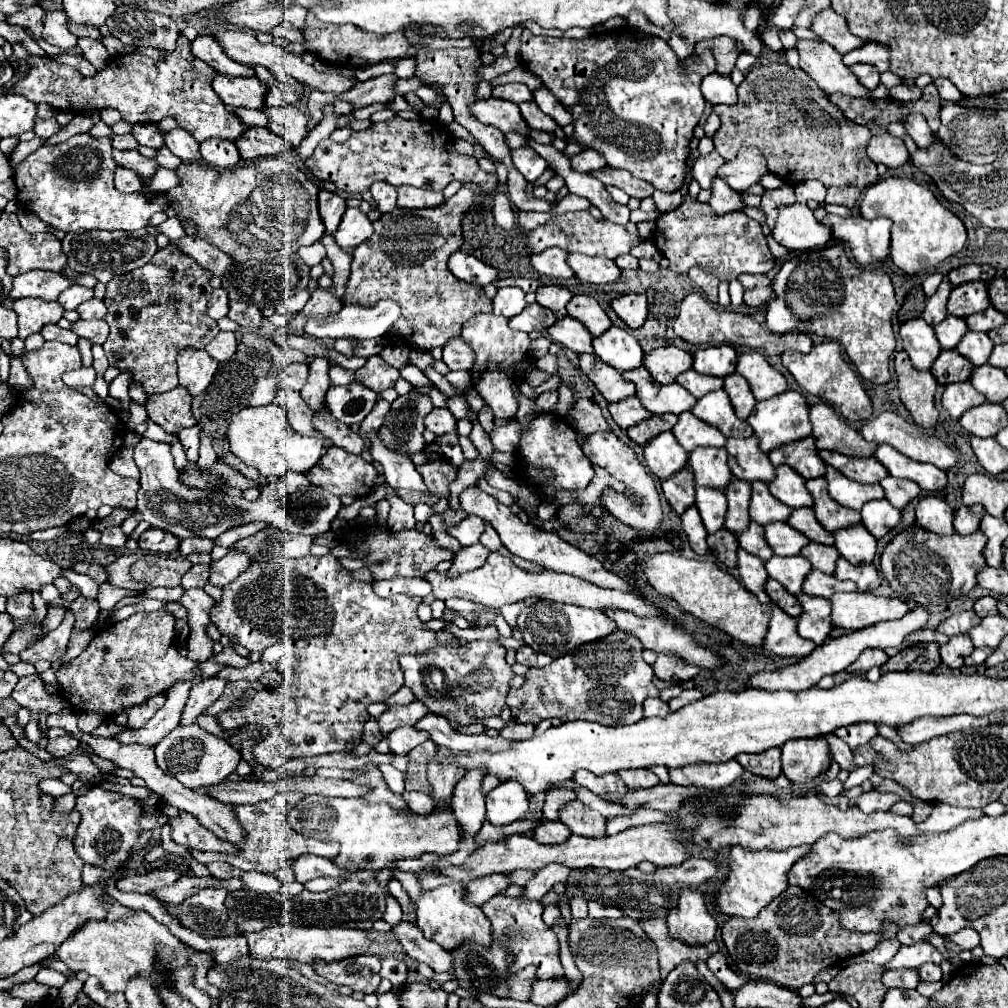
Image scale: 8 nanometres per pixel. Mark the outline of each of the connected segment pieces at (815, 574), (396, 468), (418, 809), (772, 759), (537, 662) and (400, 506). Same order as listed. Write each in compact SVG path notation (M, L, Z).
M811 570L803 584L803 592L809 596L819 596L819 598L831 598L835 592L855 592L853 582L843 582L837 580L835 576L827 576L819 570Z
M377 432L369 434L371 440L371 456L373 460L379 460L379 464L385 468L387 484L391 488L413 488L413 490L427 490L423 484L421 474L415 470L415 464L407 454L401 454L399 450L387 448Z
M405 791L402 797L411 810L414 810L419 815L426 816L434 810L435 805L428 795L423 794L425 793Z
M771 748L759 756L747 756L741 754L737 756L737 762L743 764L743 768L755 776L763 776L769 780L775 780L781 774L781 750L779 748Z
M525 646L525 648L519 648L517 650L517 662L519 664L525 664L525 666L543 666L545 662L545 654L541 654L541 652L535 652L533 648L529 648L529 646Z
M387 488L387 500L391 504L391 512L389 512L389 530L393 532L401 532L401 530L411 530L415 528L415 518L413 518L413 506L405 504L399 496L393 494L391 488Z

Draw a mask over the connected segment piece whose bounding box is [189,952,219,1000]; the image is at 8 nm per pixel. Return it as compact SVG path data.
M199 952L199 954L193 954L189 958L189 966L195 968L195 986L203 992L207 992L211 996L211 1000L219 1000L219 990L215 986L211 986L205 978L209 966L215 962L213 954L211 952Z

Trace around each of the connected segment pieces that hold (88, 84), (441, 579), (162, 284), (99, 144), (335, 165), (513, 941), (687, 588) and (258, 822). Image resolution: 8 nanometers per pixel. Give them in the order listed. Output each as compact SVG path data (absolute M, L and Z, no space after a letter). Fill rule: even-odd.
M183 34L177 38L177 46L173 52L163 52L159 48L135 48L131 54L111 58L107 66L97 72L91 78L83 78L79 70L59 64L55 60L47 60L41 56L29 56L29 62L33 62L29 74L11 90L15 94L25 96L27 100L35 104L51 104L57 110L103 110L103 108L115 108L121 112L121 118L129 124L157 124L167 116L173 116L181 120L181 128L191 132L191 136L201 144L201 140L209 138L221 138L221 140L231 140L235 142L247 126L235 116L233 110L223 106L219 96L215 96L215 90L211 88L211 80L217 76L215 68L205 64L203 60L195 58L191 52L191 40L187 40Z
M489 554L487 562L481 568L463 572L459 576L449 576L449 572L437 572L437 570L429 570L423 576L431 586L433 586L433 596L447 600L451 596L457 598L465 598L465 600L473 600L473 602L481 602L485 606L491 608L501 608L505 604L513 604L513 602L521 602L521 600L529 600L529 598L541 598L541 600L551 600L551 602L569 602L575 606L585 606L585 608L625 608L629 612L635 612L637 616L651 616L651 614L659 614L659 610L651 608L643 598L635 596L635 594L627 594L627 592L615 592L615 590L605 590L599 586L593 586L585 580L579 580L575 576L569 574L559 574L559 572L551 572L551 570L541 570L541 572L529 572L519 568L517 564L513 564L513 560L499 556L499 554Z
M167 246L159 250L145 266L131 270L123 276L115 276L107 282L107 294L103 298L107 306L107 316L103 318L109 324L109 336L103 344L105 356L111 366L121 372L131 374L131 384L141 384L145 394L161 394L179 386L177 380L177 354L181 348L205 348L211 338L219 332L217 322L207 316L207 302L213 288L209 286L211 272L195 264L193 258L181 254L177 248Z
M77 134L63 144L41 146L23 162L13 166L17 200L25 210L37 214L43 222L63 232L75 230L139 230L155 212L165 212L169 202L165 196L145 200L139 192L121 194L113 186L117 164L111 156L111 140L107 136L93 138Z
M391 118L387 122L371 124L367 130L353 132L351 138L343 144L335 144L331 140L319 142L313 156L305 164L307 164L309 172L313 174L313 178L323 180L323 182L333 182L339 190L351 192L351 194L361 194L361 192L369 190L373 182L387 182L387 184L395 182L393 184L395 188L399 188L401 184L409 184L409 186L417 186L417 188L425 188L425 190L443 190L453 180L459 180L461 184L475 184L479 188L477 202L483 200L487 194L493 194L497 190L497 174L489 174L489 172L481 170L477 158L459 154L455 150L453 142L455 142L455 138L445 124L443 124L443 128L439 124L439 132L437 132L435 126L425 122L425 120L421 122L421 120Z
M497 894L489 902L483 904L483 912L493 922L493 940L499 940L503 948L511 948L511 956L515 956L511 964L511 972L523 970L525 966L533 964L539 970L535 972L539 980L557 980L565 976L561 960L559 960L559 938L551 928L543 924L541 902L523 902L519 898Z
M655 554L645 564L645 574L659 594L673 598L683 610L699 620L727 632L747 646L763 646L771 620L771 606L769 614L765 614L767 606L761 604L755 594L747 592L731 574L723 572L713 560L687 560L679 554Z
M281 792L281 794L275 794L273 800L267 800L267 802L263 800L259 804L235 806L235 816L245 832L243 844L235 844L237 854L227 856L227 854L219 854L219 852L195 852L195 850L189 850L189 852L199 864L227 862L239 870L257 870L257 872L277 872L285 866L291 866L299 856L307 856L307 854L333 860L333 856L339 854L339 844L307 838L307 836L295 832L289 824L289 812L303 798L305 798L305 794L299 794L299 792Z

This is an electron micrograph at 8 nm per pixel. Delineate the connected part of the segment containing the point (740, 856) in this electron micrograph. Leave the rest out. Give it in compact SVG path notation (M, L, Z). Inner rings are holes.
M733 846L729 852L729 874L717 890L717 908L727 916L755 918L761 908L765 908L773 898L777 898L787 888L787 872L809 848L789 848L789 850L745 850Z

